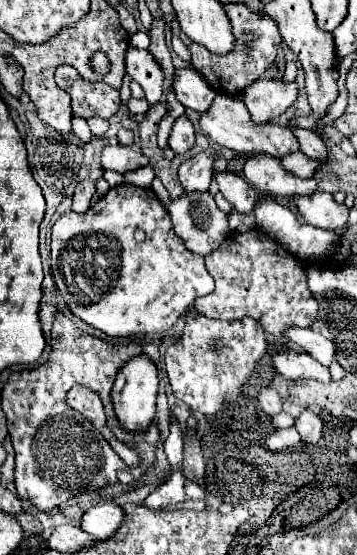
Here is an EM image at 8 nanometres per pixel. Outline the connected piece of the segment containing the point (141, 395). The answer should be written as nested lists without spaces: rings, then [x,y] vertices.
[[[144,354],[128,360],[124,368],[118,372],[116,382],[112,386],[112,406],[118,416],[118,422],[128,432],[146,432],[156,414],[156,392],[158,392],[158,372],[152,360]]]

